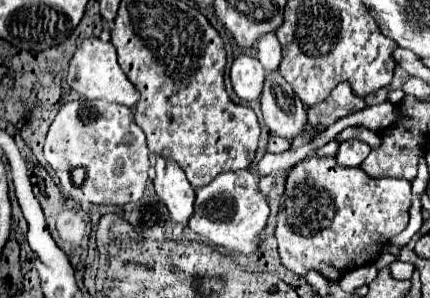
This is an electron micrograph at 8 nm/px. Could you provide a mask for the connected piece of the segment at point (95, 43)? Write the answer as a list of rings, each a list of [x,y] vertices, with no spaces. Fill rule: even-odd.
[[[86,38],[82,46],[76,50],[76,54],[70,60],[68,70],[68,84],[72,90],[76,90],[82,98],[88,100],[108,100],[114,104],[124,104],[128,108],[134,108],[140,94],[128,80],[128,76],[122,72],[118,60],[116,60],[116,48],[112,42],[102,42],[100,38]]]

